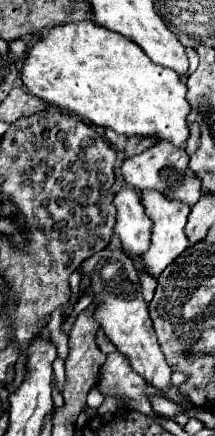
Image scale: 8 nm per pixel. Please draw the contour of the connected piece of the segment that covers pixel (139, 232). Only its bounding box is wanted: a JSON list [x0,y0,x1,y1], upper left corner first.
[113,187,151,257]

